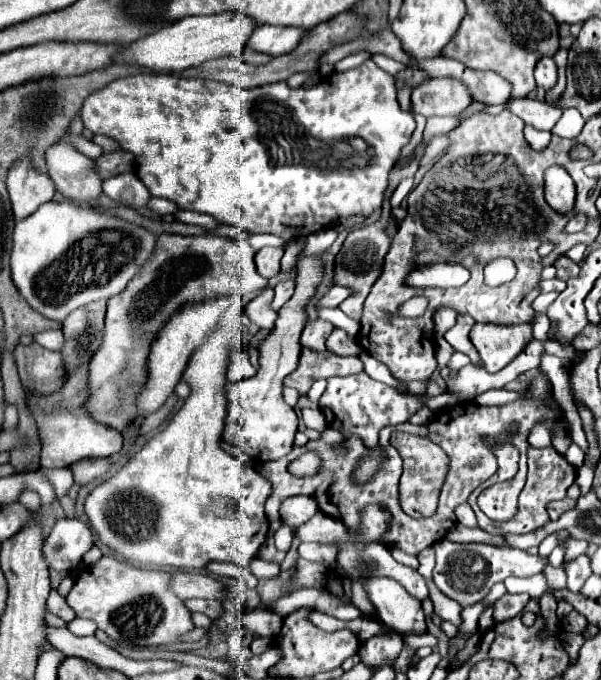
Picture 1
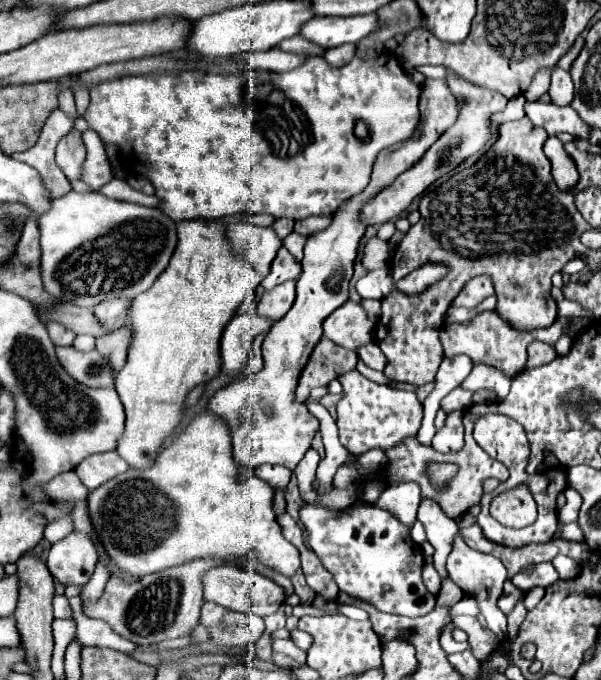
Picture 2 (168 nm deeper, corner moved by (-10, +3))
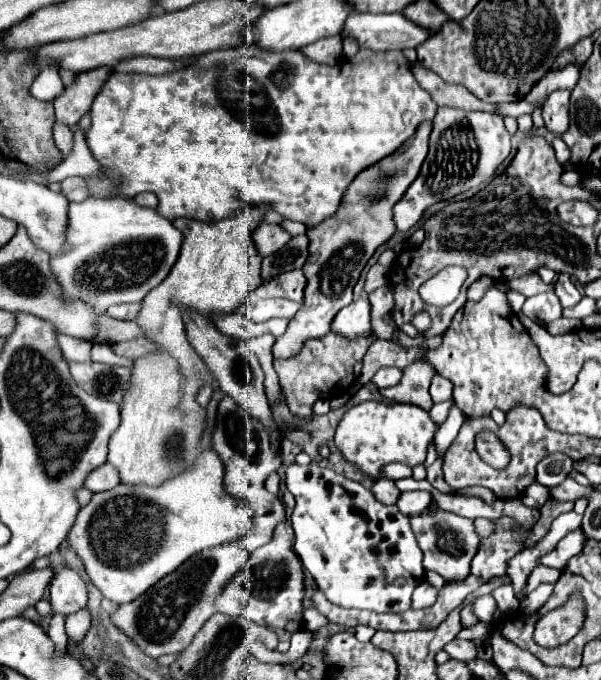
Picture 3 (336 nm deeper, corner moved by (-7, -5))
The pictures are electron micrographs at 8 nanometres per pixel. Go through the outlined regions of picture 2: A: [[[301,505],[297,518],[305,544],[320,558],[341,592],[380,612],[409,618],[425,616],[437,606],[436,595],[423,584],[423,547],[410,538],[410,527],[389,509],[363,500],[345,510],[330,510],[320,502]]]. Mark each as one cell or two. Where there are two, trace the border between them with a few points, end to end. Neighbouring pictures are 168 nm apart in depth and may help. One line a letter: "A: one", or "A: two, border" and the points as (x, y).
A: one

